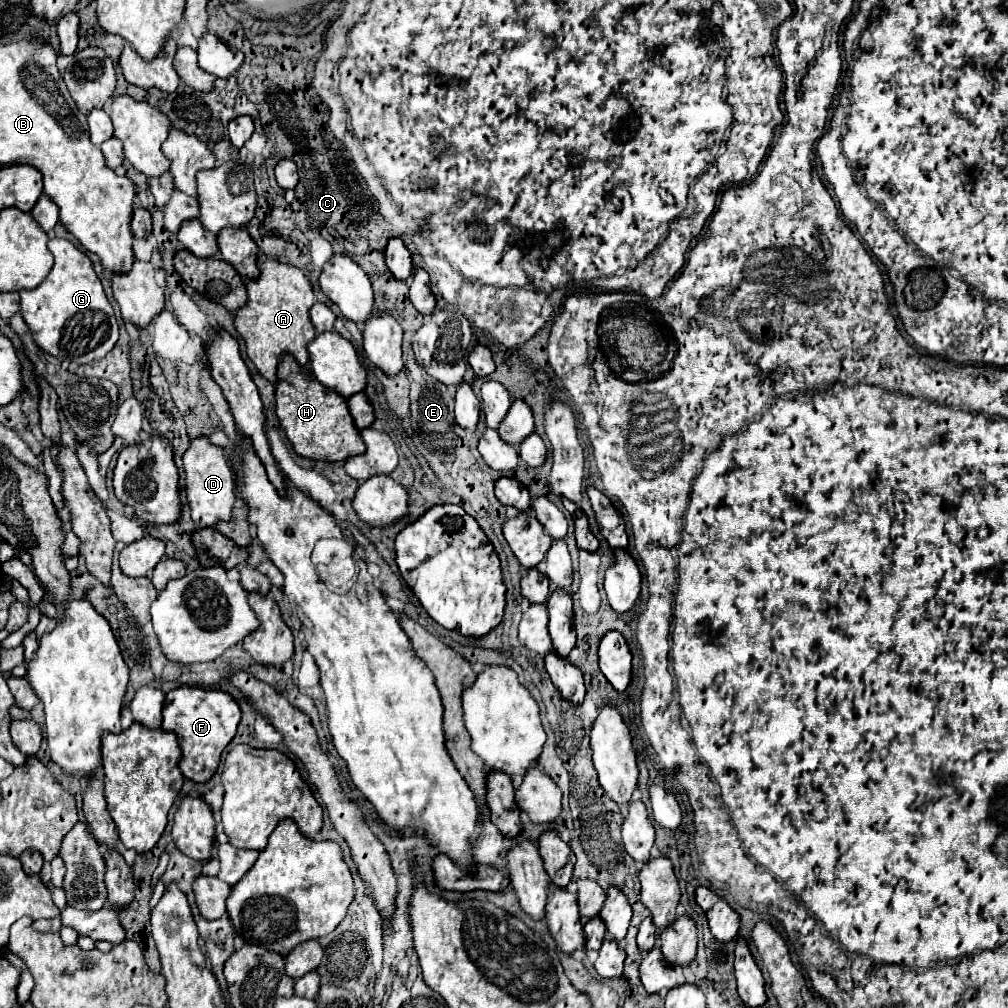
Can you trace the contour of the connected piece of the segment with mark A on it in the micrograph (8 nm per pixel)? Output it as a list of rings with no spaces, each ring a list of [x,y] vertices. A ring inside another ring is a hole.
[[[258,258],[258,268],[260,276],[246,280],[248,302],[236,310],[234,328],[244,338],[248,358],[256,364],[258,372],[266,380],[274,382],[276,366],[284,352],[292,354],[302,366],[308,362],[306,344],[316,336],[316,330],[308,316],[308,310],[314,304],[314,292],[304,272],[292,264],[282,264],[276,258]]]

